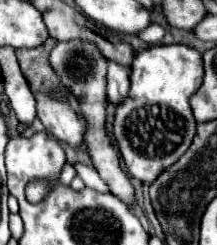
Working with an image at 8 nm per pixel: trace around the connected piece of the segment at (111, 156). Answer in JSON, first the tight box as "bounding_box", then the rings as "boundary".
{"bounding_box":[50,40,136,208],"boundary":[[[66,40],[66,42],[58,42],[50,56],[50,66],[54,68],[54,72],[58,74],[60,82],[64,88],[70,90],[70,94],[74,94],[80,102],[80,116],[86,122],[86,132],[84,132],[84,140],[86,140],[86,154],[90,156],[94,170],[100,174],[100,178],[108,184],[110,194],[114,194],[116,198],[120,198],[128,208],[134,208],[136,204],[136,194],[134,188],[130,184],[130,178],[126,176],[126,172],[120,168],[120,160],[118,160],[118,150],[112,144],[110,134],[106,132],[106,70],[108,70],[108,58],[98,50],[98,46],[90,40]]]}

